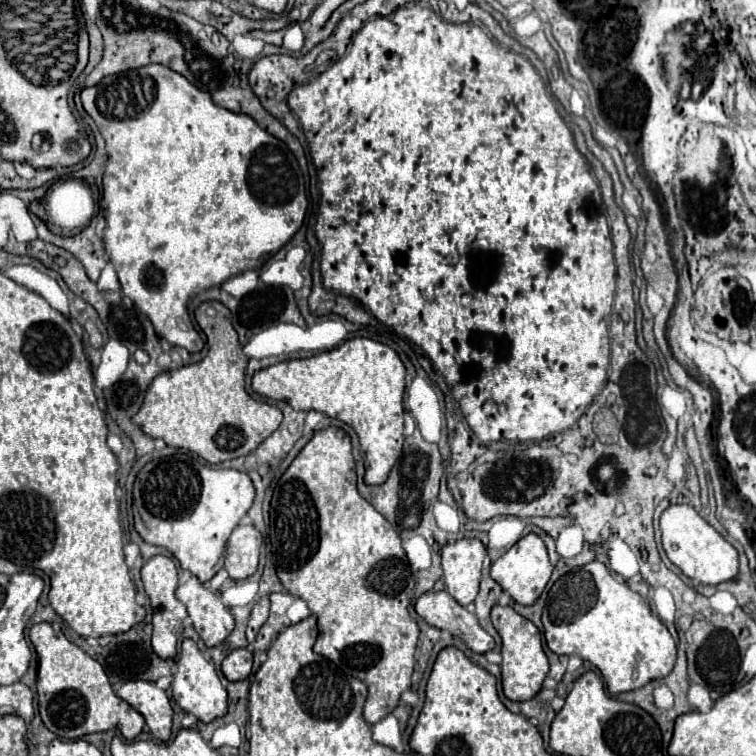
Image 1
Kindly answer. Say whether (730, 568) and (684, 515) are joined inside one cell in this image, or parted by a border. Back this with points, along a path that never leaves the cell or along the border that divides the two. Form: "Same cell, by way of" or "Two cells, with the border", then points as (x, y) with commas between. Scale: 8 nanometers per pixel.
Same cell, by way of (694, 551)

